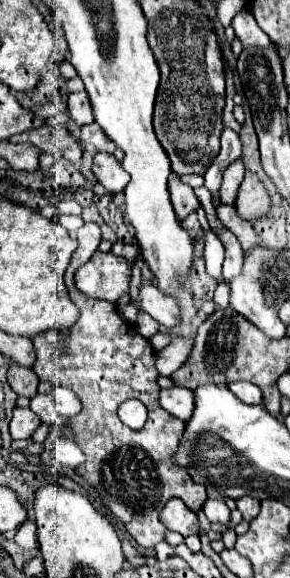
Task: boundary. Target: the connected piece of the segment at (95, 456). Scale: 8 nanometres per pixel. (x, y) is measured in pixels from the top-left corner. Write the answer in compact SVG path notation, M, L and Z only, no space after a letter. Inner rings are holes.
M92 221L84 223L76 231L78 249L66 269L66 287L80 309L80 319L68 329L66 341L60 341L58 331L50 329L32 339L36 349L34 373L40 379L54 381L72 389L82 401L82 411L68 419L64 425L72 431L72 441L86 455L86 463L80 465L80 475L100 493L104 505L124 523L126 531L142 547L154 547L164 539L166 527L160 523L158 513L170 497L180 497L192 511L200 511L208 499L206 489L186 477L182 469L170 465L170 453L178 449L178 441L184 433L184 421L166 413L158 403L158 373L154 369L154 351L150 343L138 335L136 327L122 321L116 305L108 301L84 297L76 285L74 275L82 267L102 241L100 227ZM126 399L138 399L148 409L148 423L140 431L132 431L118 417L118 407Z

